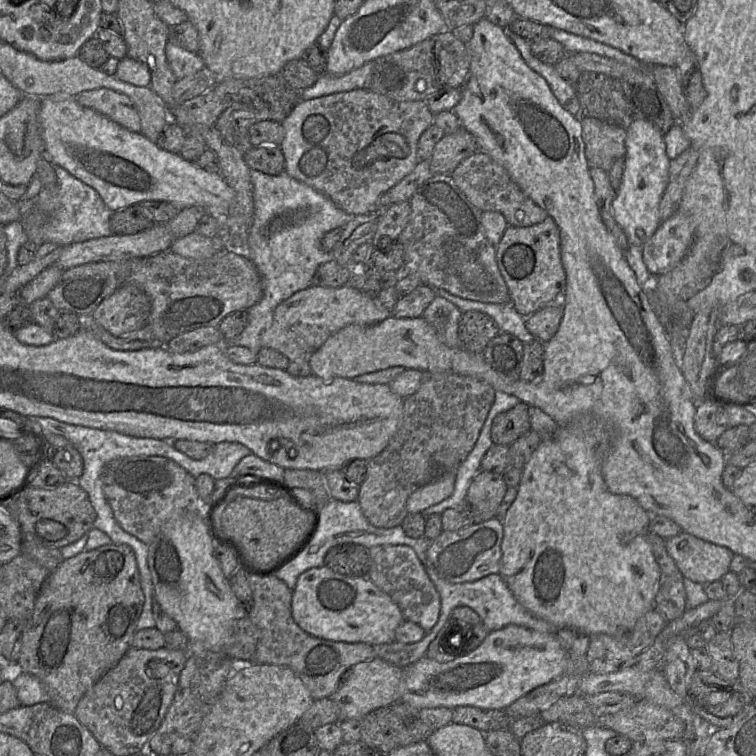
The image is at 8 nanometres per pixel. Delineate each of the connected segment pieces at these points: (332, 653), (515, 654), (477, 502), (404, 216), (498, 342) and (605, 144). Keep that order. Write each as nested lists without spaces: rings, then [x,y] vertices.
[[[274,576],[252,578],[253,606],[248,617],[260,631],[252,662],[285,666],[294,671],[316,701],[335,693],[344,674],[354,665],[375,656],[375,646],[320,639],[303,631],[292,617],[292,595],[282,580]]]
[[[510,624],[490,631],[477,648],[453,661],[440,663],[424,656],[404,668],[405,693],[401,701],[420,710],[460,706],[505,710],[520,697],[568,670],[567,652],[554,634]]]
[[[481,469],[475,475],[466,495],[466,501],[475,512],[475,524],[496,517],[507,488],[503,474]]]
[[[410,201],[400,202],[379,211],[377,230],[372,240],[375,247],[385,247],[398,242],[398,238],[409,222]]]
[[[500,332],[492,338],[484,351],[484,360],[501,376],[508,380],[520,379],[524,343],[512,334]]]
[[[585,118],[581,120],[581,124],[582,138],[585,144],[585,156],[590,167],[597,167],[608,172],[617,159],[625,157],[626,129],[595,118]]]

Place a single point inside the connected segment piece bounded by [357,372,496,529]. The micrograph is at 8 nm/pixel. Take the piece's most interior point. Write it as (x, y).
(447, 412)

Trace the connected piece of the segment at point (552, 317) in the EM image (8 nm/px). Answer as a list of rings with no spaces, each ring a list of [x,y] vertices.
[[[560,299],[526,317],[525,325],[536,340],[546,343],[557,332],[562,317],[563,305]]]

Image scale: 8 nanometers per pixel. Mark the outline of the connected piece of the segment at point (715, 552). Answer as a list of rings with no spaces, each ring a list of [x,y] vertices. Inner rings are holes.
[[[689,533],[666,539],[666,550],[685,578],[700,584],[718,581],[730,571],[734,553]]]

